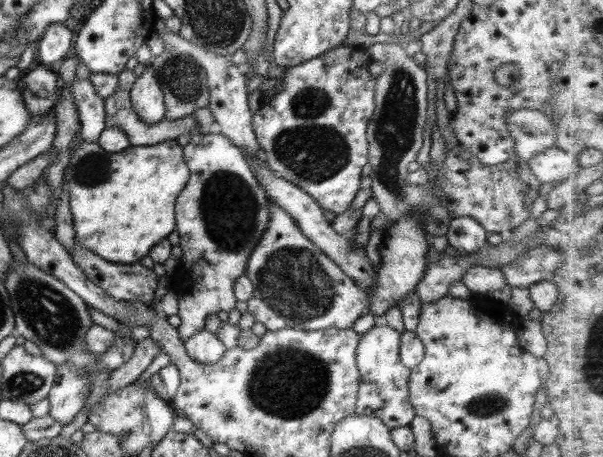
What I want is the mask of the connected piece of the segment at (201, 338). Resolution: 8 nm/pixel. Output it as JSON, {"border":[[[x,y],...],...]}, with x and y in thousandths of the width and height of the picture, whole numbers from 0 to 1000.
{"border":[[[335,720],[322,729],[305,751],[307,772],[333,799],[353,799],[368,783],[371,755],[357,731]]]}

